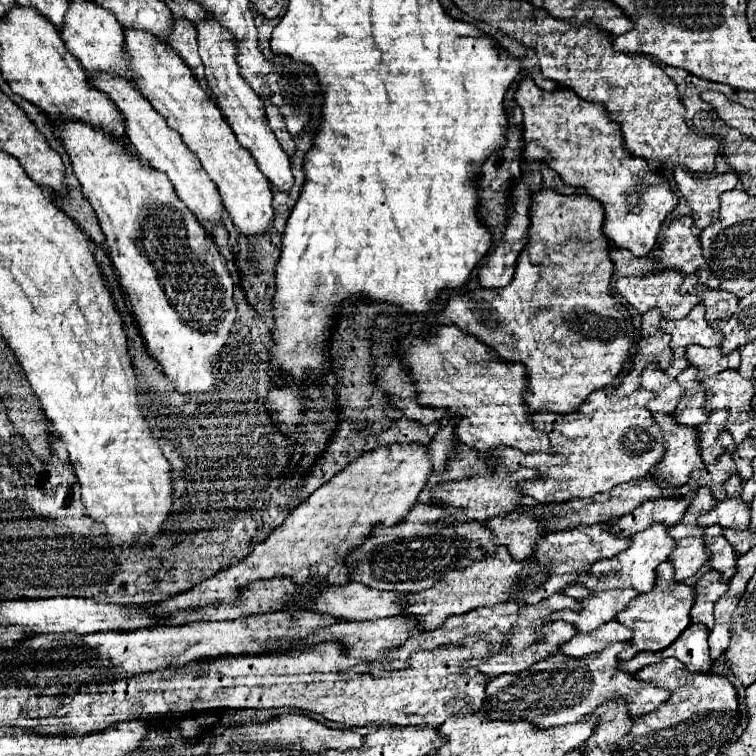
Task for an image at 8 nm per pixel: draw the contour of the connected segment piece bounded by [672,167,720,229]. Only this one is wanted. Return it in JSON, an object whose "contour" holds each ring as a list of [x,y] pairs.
{"contour":[[[676,167],[674,169],[674,181],[678,185],[678,191],[684,195],[688,207],[692,209],[692,219],[698,229],[708,227],[720,207],[720,191],[716,191],[714,177],[702,178]]]}

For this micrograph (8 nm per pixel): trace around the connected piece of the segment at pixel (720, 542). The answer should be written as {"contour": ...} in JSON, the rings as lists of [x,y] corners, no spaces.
{"contour":[[[718,525],[704,529],[704,545],[712,559],[708,559],[708,565],[720,573],[720,581],[728,581],[736,573],[736,553],[732,553],[732,545],[724,541],[722,529]]]}

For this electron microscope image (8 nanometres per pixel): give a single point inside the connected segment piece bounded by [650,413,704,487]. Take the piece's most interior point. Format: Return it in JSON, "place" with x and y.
{"place":[681,457]}

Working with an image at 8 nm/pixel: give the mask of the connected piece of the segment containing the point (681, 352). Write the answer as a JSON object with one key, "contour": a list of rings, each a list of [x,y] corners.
{"contour":[[[676,349],[676,351],[672,353],[672,363],[670,363],[670,367],[666,369],[666,375],[674,379],[674,377],[680,375],[686,367],[688,367],[688,363],[686,363],[686,349]]]}

